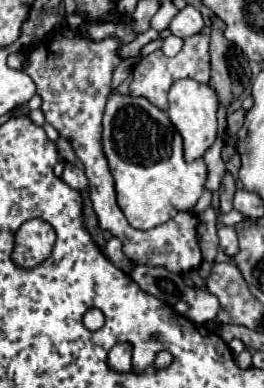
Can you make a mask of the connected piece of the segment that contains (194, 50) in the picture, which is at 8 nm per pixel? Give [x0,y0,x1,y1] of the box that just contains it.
[131,34,209,108]

